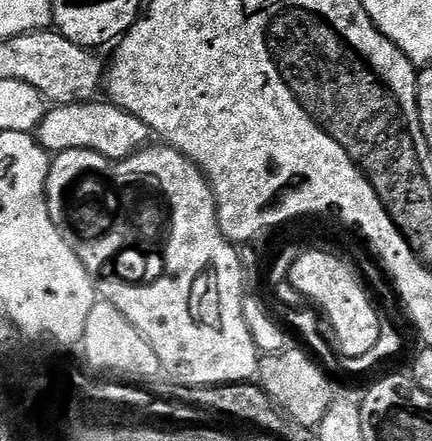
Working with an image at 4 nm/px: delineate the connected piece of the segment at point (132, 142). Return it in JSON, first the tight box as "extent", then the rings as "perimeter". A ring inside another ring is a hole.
{"extent":[34,100,150,163],"perimeter":[[[100,100],[52,105],[45,112],[34,134],[40,146],[50,155],[75,149],[98,151],[108,162],[119,163],[149,144],[150,130],[146,123],[142,123],[142,119],[138,119],[138,115],[130,115],[130,111],[113,105],[111,100]]]}

